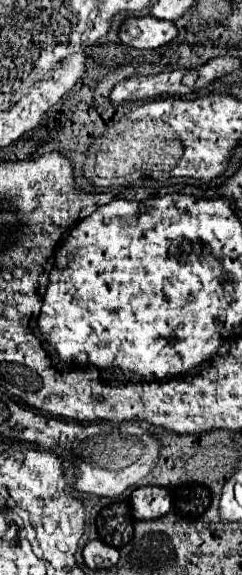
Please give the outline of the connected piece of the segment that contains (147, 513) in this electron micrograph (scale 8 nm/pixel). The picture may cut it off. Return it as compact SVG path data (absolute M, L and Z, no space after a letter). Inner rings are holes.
M138 487L130 499L130 513L136 521L150 521L164 517L170 507L170 491L166 487Z

